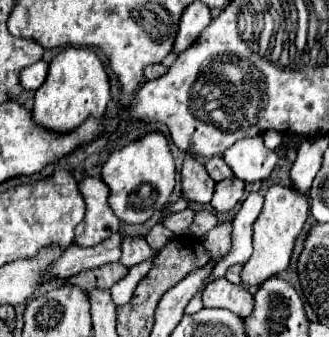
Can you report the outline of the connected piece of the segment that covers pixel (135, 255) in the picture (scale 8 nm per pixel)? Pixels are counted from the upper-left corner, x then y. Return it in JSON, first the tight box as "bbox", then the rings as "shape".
{"bbox":[121,238,153,268],"shape":[[[125,238],[123,240],[123,254],[121,254],[121,262],[131,268],[139,262],[145,262],[153,256],[153,250],[149,248],[145,238]]]}

